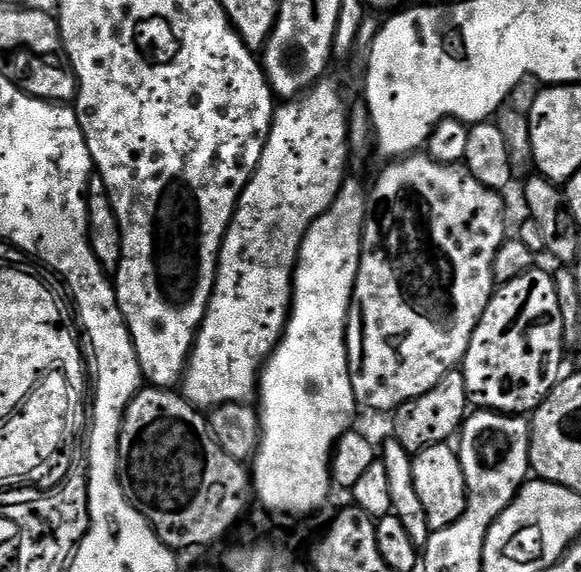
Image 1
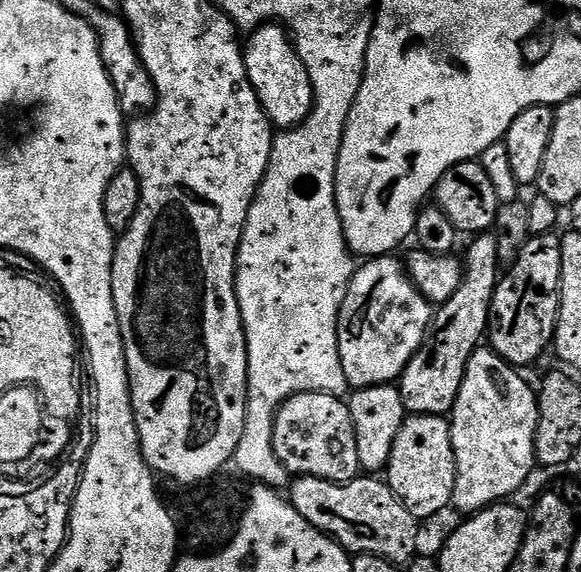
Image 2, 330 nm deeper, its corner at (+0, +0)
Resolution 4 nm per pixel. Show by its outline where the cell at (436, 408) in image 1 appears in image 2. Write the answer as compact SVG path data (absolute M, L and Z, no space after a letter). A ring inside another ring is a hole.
M480 234L462 256L464 277L462 286L454 290L454 298L435 309L432 325L424 344L410 358L406 370L400 375L398 387L402 394L405 413L413 416L442 416L451 413L454 402L458 402L458 390L462 390L462 378L466 366L490 328L492 299L496 285L502 276L502 265L498 258L495 235Z

